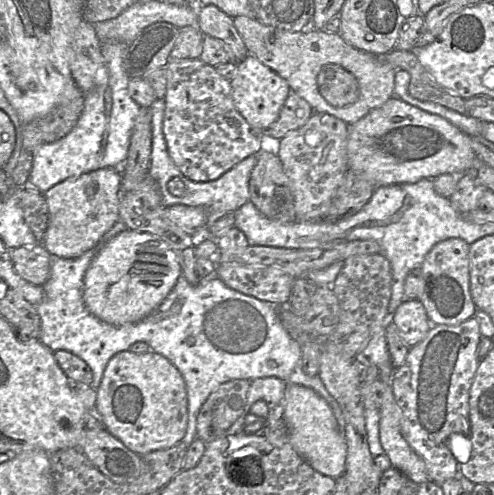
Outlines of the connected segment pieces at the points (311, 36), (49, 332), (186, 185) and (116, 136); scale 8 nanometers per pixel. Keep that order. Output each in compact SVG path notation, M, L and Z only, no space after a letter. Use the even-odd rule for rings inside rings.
M237 16L233 18L233 23L242 37L248 53L284 78L290 90L306 100L314 112L330 114L349 126L394 96L396 69L385 62L380 62L377 55L356 49L347 43L338 32L330 33L314 29L312 26L299 32L287 31L265 25L256 18L247 16ZM329 63L342 66L356 77L359 85L359 96L353 104L336 108L320 94L317 76L321 68Z
M117 221L94 248L79 257L66 259L51 255L50 277L42 286L44 298L35 306L41 319L39 340L53 352L67 350L84 360L92 370L93 381L90 386L94 389L101 384L104 370L115 354L129 350L135 342L147 343L151 351L165 356L172 362L185 380L188 396L188 426L181 443L189 448L197 438L197 418L200 409L213 391L221 384L234 379L253 381L257 378L273 376L287 381L301 360L301 344L283 327L278 316L280 305L245 295L228 287L219 278L201 279L197 285L191 285L182 274L164 301L141 321L114 326L100 320L90 313L84 303L84 275L105 244L126 229L129 228L122 221Z
M157 98L151 106L152 149L148 174L159 186L163 204L171 206L182 204L187 206L202 206L211 212L211 220L226 212L234 212L249 201L248 181L256 163L256 156L250 155L215 180L195 182L188 179L177 168L168 152L167 142L163 132L165 116L165 98Z
M120 41L101 44L109 83L96 85L85 93L84 110L76 127L68 135L35 149L27 181L34 184L40 193L45 194L49 188L70 177L79 177L102 168L120 169L126 161L130 137L140 112L140 106L132 99L128 90L129 77L124 68L128 46L129 44Z

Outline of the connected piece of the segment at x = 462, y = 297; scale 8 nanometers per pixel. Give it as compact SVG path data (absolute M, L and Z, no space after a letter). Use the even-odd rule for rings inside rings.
M449 238L435 244L421 265L422 293L418 300L423 304L431 325L457 325L474 316L476 306L470 294L469 244L460 238Z

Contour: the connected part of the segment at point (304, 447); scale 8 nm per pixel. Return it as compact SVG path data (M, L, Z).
M288 383L284 397L284 421L293 449L311 467L337 479L345 473L347 443L328 402L312 388Z

